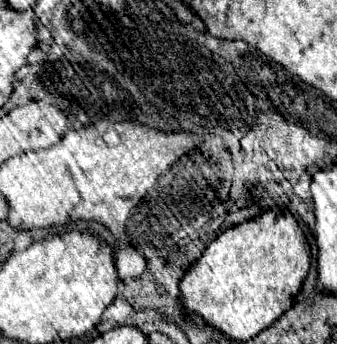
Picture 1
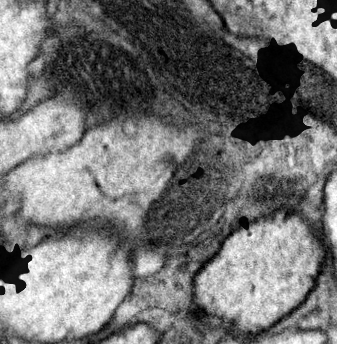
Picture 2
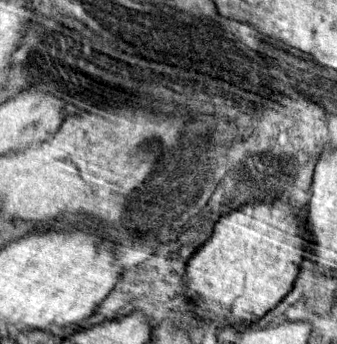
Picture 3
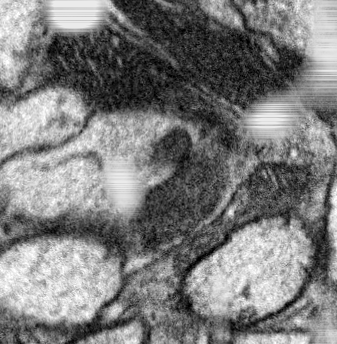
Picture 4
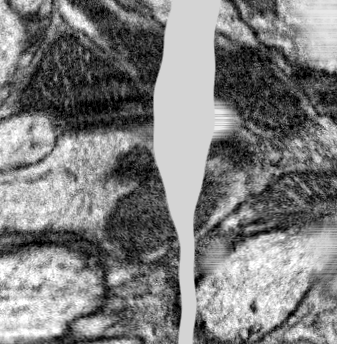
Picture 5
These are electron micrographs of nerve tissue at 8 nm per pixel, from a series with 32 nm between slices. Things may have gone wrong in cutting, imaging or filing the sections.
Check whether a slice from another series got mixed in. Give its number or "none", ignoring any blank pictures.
none

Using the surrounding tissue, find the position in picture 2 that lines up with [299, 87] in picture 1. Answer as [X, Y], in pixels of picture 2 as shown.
[325, 82]

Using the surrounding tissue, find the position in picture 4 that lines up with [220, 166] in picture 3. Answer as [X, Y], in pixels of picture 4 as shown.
[237, 175]

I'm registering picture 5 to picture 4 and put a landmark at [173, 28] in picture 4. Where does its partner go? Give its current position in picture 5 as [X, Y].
[130, 37]

